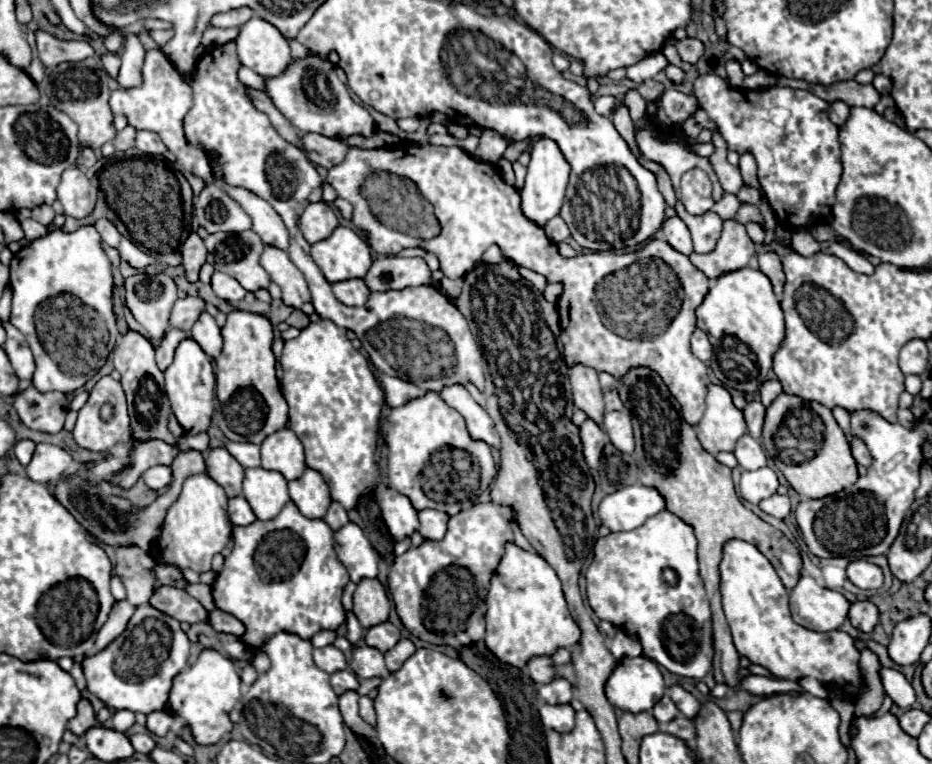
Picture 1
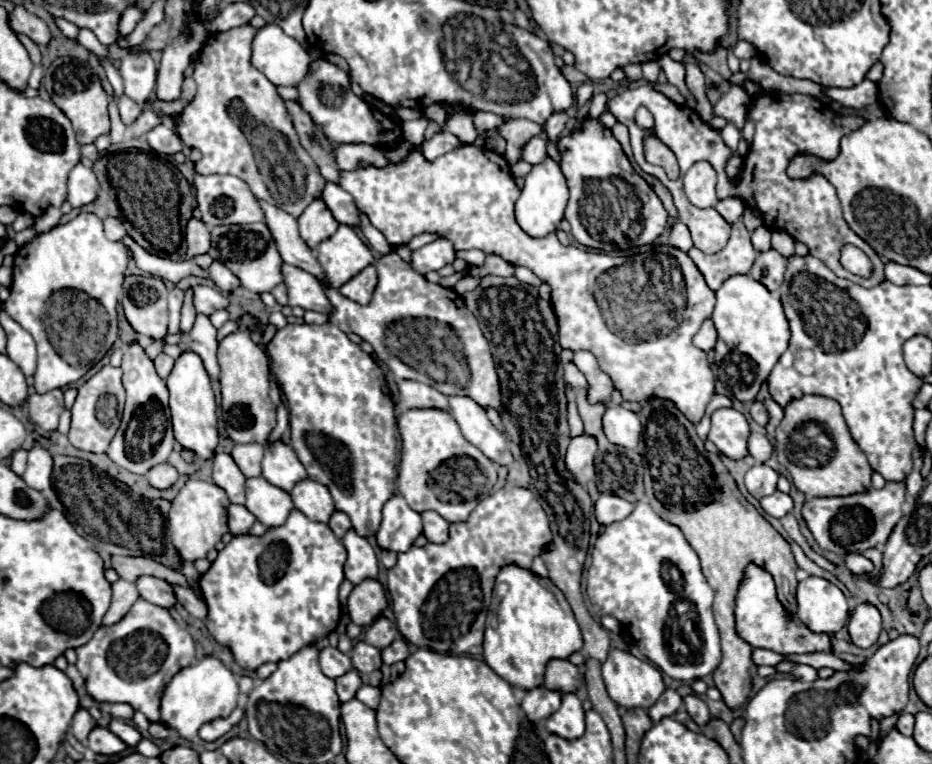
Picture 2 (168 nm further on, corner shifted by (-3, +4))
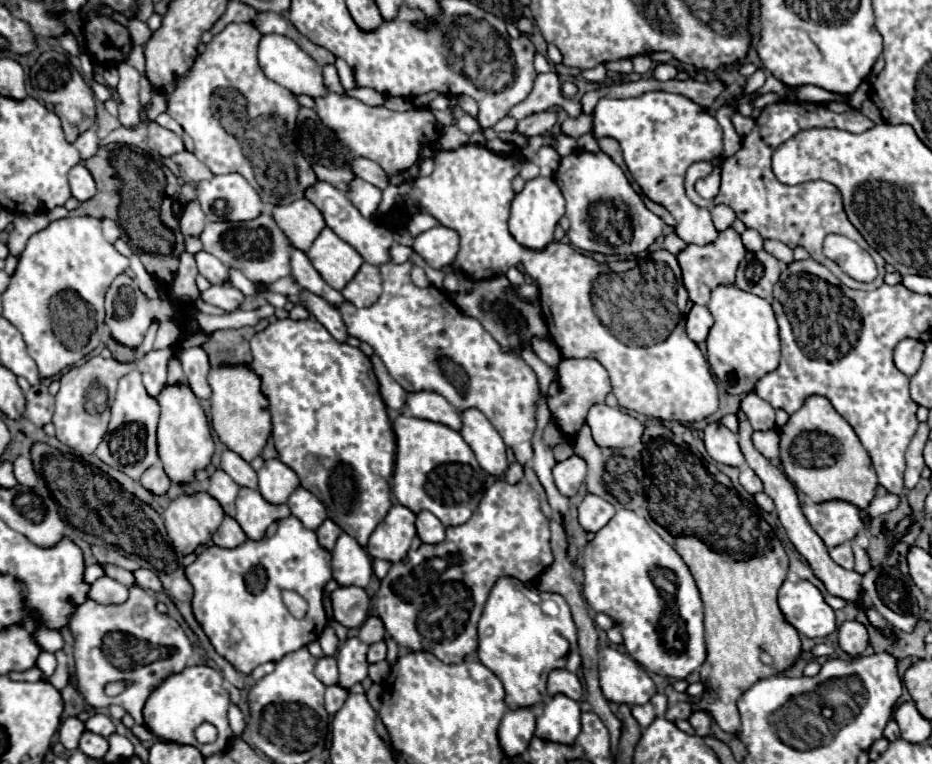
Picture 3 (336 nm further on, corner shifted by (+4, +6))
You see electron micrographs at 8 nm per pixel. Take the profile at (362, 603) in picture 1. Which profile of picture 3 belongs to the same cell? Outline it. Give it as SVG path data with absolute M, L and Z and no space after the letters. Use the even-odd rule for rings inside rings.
M337 587L331 593L333 619L343 627L361 627L369 613L369 597L361 587Z

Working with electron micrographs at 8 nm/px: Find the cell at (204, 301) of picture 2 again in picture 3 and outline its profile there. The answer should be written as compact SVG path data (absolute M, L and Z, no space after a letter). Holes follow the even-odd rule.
M225 283L225 285L213 285L211 289L203 291L201 299L211 303L211 305L217 305L217 307L221 307L225 311L235 311L235 309L239 309L243 305L245 295L237 287Z

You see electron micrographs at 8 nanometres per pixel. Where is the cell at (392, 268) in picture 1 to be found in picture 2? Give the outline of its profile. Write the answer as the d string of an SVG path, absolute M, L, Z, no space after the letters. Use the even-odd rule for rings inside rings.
M436 239L430 245L424 245L424 247L420 247L418 251L412 253L410 267L416 273L426 275L428 271L436 271L436 269L444 267L446 263L452 263L456 259L454 255L456 255L456 251L452 249L452 243L450 241Z

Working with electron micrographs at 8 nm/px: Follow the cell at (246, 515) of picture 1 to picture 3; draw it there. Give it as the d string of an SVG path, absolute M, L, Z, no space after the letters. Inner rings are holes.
M225 517L223 523L221 523L221 527L213 535L213 543L217 547L223 547L223 549L239 547L245 541L247 541L247 535L243 533L243 529L239 527L239 523L233 517Z

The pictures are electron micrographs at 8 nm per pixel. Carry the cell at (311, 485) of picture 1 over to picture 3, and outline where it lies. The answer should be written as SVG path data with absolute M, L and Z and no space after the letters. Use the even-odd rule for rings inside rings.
M303 487L293 491L287 505L289 505L291 513L311 531L317 531L317 527L327 519L323 503L313 493L305 491Z

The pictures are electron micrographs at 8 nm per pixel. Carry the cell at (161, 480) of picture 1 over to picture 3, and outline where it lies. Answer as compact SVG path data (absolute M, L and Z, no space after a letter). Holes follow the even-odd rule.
M153 465L153 467L149 467L149 469L141 475L141 485L143 485L147 491L151 491L153 495L163 495L163 493L167 493L171 481L169 481L169 477L165 475L165 471L163 471L161 465Z

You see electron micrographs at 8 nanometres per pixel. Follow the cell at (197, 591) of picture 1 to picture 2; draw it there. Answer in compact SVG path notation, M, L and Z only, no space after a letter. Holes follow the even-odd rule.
M112 557L112 567L122 579L130 583L136 583L142 575L152 575L152 577L166 579L168 583L192 589L190 581L180 571L162 565L152 557Z

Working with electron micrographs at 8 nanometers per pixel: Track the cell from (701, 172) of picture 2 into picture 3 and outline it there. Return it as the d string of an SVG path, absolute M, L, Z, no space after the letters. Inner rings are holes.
M779 101L773 105L767 105L761 115L755 121L755 127L749 135L743 137L743 145L741 149L725 161L725 165L721 165L721 191L717 193L715 199L711 201L695 201L695 181L699 177L703 177L703 171L709 173L709 163L701 161L701 163L693 163L687 169L685 175L685 189L689 199L699 205L699 207L713 207L719 203L737 203L737 217L745 223L745 227L751 227L755 231L761 233L763 239L777 239L785 245L789 245L791 249L795 247L805 247L809 251L809 255L813 259L817 259L819 263L823 263L825 267L829 267L829 271L833 271L841 281L847 277L837 263L829 261L827 257L823 257L821 249L823 249L823 239L829 233L837 233L843 237L853 239L855 243L859 243L865 251L871 253L871 257L875 259L877 267L879 267L879 275L875 281L867 283L859 283L855 281L855 289L877 289L883 285L883 275L885 275L885 261L883 257L871 249L867 245L867 241L861 237L861 233L851 225L851 221L845 215L843 209L843 199L841 193L837 191L837 187L833 187L827 181L809 181L803 183L801 187L787 187L783 185L771 171L771 155L773 151L787 141L789 137L793 137L795 133L803 131L803 129L813 129L813 127L839 127L839 129L847 129L851 133L863 133L867 129L871 129L875 123L871 119L867 119L863 113L859 111L845 111L845 113L835 113L831 109L827 109L821 103L791 103L791 101Z

